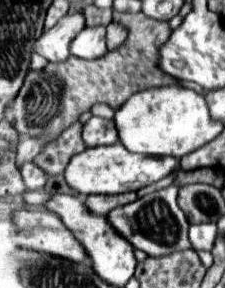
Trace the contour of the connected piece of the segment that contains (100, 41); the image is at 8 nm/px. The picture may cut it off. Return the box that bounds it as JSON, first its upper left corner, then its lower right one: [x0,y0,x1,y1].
[70,25,108,59]

